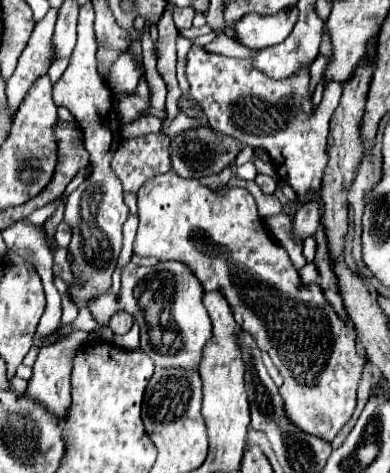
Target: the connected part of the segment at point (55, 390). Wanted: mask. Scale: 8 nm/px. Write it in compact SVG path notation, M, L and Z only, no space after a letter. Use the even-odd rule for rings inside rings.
M72 331L64 337L60 337L60 341L54 341L50 345L44 345L40 349L40 353L36 358L32 368L33 374L28 382L28 395L37 401L42 401L50 413L54 413L56 417L64 417L66 407L70 403L70 373L72 373L72 349L76 349L76 345L84 345L86 343L88 333L86 331Z

